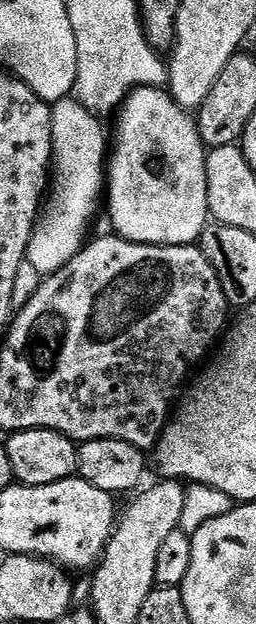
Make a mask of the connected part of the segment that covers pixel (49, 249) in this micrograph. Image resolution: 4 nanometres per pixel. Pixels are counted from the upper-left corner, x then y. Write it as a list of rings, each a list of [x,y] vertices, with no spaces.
[[[72,96],[67,98],[61,98],[59,101],[52,103],[51,106],[53,112],[53,156],[55,161],[55,180],[57,176],[57,183],[52,183],[51,186],[51,194],[53,190],[53,200],[48,201],[46,210],[44,213],[40,215],[39,221],[33,231],[33,239],[29,241],[29,253],[27,255],[27,266],[34,270],[35,273],[41,274],[40,276],[48,276],[54,274],[56,270],[59,268],[63,268],[74,258],[75,255],[81,251],[81,247],[83,245],[84,239],[83,236],[85,234],[85,229],[89,226],[89,221],[93,218],[93,212],[97,206],[97,198],[99,196],[99,190],[103,188],[103,177],[107,168],[107,134],[105,138],[105,130],[101,127],[102,119],[98,117],[98,115],[93,114],[87,108],[83,106],[83,104],[79,103]]]

